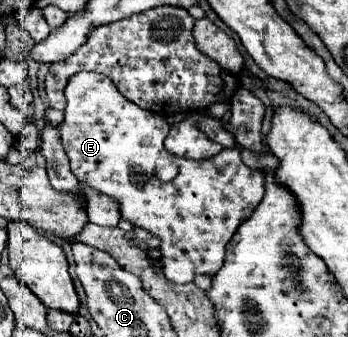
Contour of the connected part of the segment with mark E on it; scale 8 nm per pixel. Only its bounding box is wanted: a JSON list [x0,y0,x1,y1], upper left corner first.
[57,72,265,284]

